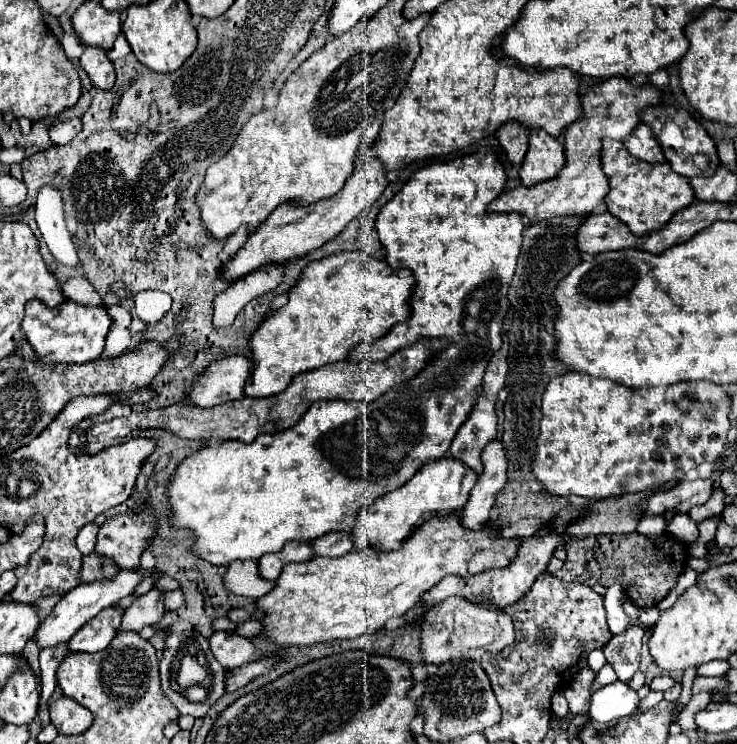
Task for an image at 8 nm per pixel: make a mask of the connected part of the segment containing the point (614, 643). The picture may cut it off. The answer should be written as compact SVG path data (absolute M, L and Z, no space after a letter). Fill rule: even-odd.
M635 622L623 634L613 636L603 648L607 662L613 666L621 682L631 680L631 676L639 670L643 636L645 636L645 628Z

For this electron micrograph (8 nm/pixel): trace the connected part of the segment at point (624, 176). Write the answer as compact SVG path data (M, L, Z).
M605 138L601 146L601 164L605 176L609 178L609 194L605 196L607 210L625 222L635 236L645 236L645 232L665 226L675 212L687 208L695 200L689 178L673 172L669 162L649 164L633 158L625 150L623 142Z

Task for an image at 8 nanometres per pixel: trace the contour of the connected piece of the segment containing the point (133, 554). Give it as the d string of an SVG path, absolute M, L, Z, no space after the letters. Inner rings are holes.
M143 510L133 516L121 514L107 520L99 528L95 552L113 560L117 568L139 568L139 556L155 532L153 520L151 510Z

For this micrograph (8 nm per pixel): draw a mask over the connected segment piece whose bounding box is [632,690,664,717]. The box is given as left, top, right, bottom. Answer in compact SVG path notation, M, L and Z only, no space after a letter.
M650 690L648 695L643 698L639 704L639 708L632 716L636 717L639 713L645 712L656 705L658 705L664 699L664 693L661 691Z

